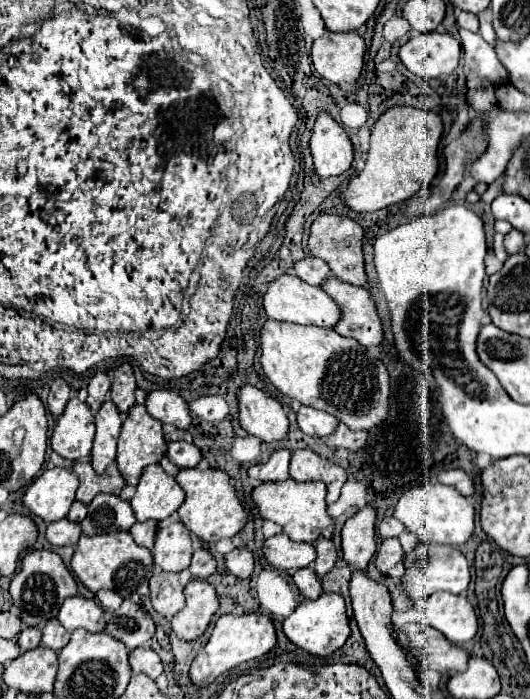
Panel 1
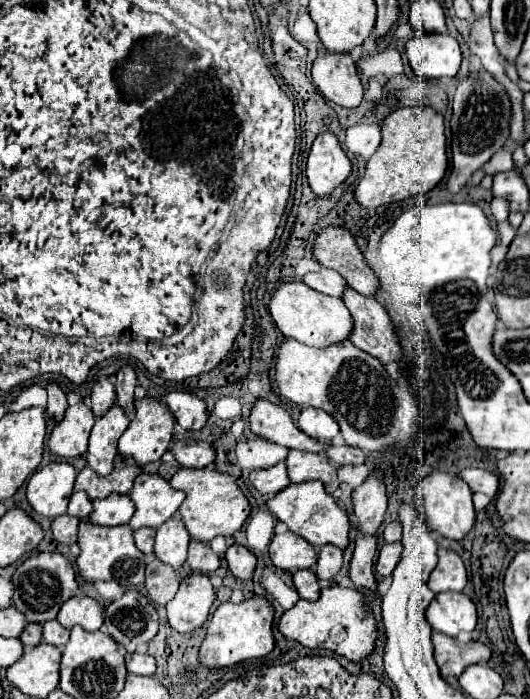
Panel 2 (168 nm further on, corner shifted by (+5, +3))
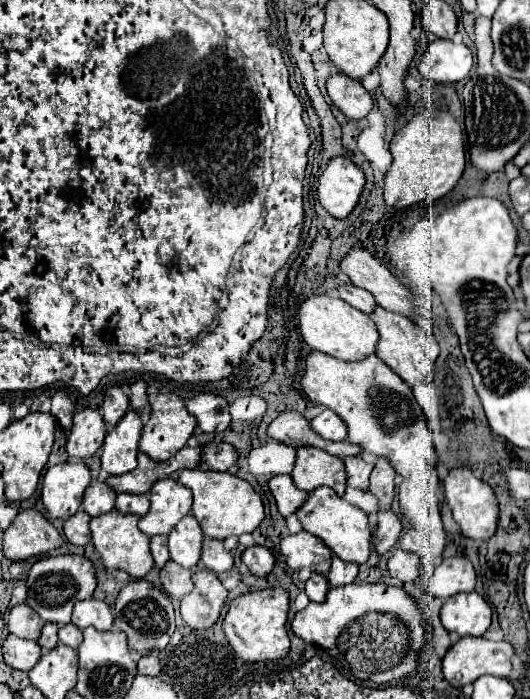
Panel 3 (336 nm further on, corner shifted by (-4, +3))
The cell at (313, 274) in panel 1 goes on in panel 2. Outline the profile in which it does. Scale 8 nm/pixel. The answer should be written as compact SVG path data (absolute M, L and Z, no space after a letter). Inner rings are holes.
M321 268L319 272L311 272L311 274L305 274L303 282L321 292L321 294L327 294L327 296L335 296L335 298L343 298L343 292L347 288L347 282L345 278L341 278L337 272L329 270L329 268Z

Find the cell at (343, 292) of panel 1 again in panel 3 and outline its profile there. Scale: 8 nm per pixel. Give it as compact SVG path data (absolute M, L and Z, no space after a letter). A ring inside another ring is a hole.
M376 306L374 312L370 312L370 320L376 324L376 328L380 332L376 356L380 360L384 360L406 384L410 384L410 386L428 384L432 380L434 364L438 358L438 344L432 338L432 334L420 330L410 318L384 310L382 306Z

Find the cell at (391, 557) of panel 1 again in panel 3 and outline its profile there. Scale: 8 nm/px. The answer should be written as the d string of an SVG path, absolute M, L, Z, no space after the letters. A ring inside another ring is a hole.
M400 548L388 558L388 574L392 578L398 578L400 582L414 582L418 578L418 566L420 558L414 552Z

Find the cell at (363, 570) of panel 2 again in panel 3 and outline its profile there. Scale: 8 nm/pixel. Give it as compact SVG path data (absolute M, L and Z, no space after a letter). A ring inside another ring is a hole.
M380 510L378 512L378 528L376 528L378 542L374 544L374 550L378 552L378 556L382 556L384 552L388 552L394 546L400 532L402 532L402 524L400 524L398 516L392 510L388 510L388 512Z

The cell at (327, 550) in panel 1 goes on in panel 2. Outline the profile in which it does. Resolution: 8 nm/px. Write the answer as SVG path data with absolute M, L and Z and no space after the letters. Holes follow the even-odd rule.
M323 546L319 548L319 560L315 566L315 574L321 580L331 580L343 566L343 550L339 550L337 546Z

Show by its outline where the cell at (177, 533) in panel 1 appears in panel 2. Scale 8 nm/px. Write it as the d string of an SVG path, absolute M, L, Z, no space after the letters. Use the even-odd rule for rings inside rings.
M173 516L165 524L157 528L155 536L155 556L173 568L181 568L187 560L187 546L189 546L189 532L181 518Z

